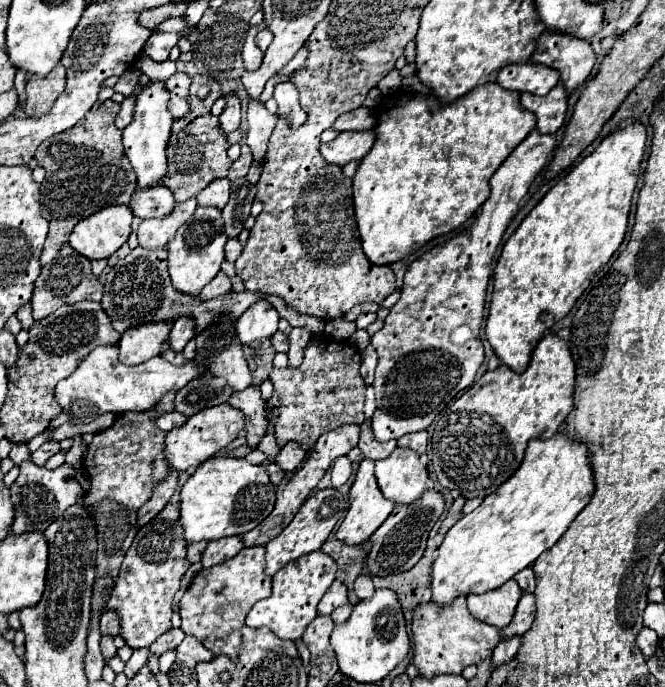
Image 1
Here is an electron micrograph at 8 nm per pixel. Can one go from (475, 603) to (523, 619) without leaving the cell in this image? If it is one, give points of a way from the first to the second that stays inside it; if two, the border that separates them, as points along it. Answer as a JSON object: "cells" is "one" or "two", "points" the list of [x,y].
{"cells":"two","points":[[500,631],[504,630],[511,623],[511,620],[515,615],[515,610],[517,609],[519,600],[523,595],[523,591]]}

